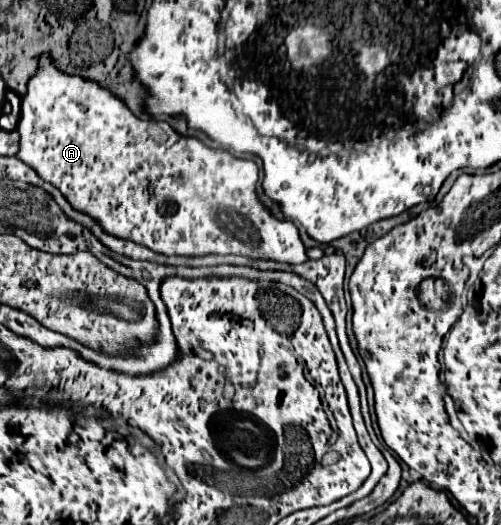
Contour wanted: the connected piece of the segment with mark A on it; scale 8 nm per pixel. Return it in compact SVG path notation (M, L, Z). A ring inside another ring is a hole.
M46 52L40 56L38 68L28 80L16 130L20 134L16 158L28 164L42 180L56 186L74 210L94 218L110 236L132 240L166 256L236 254L286 264L302 264L308 260L298 228L290 220L278 220L272 210L260 202L256 194L258 167L253 160L236 158L224 150L212 150L196 138L176 134L166 122L140 120L110 88L100 86L96 80L68 76L56 68L54 58ZM178 174L184 176L184 186L176 182Z

